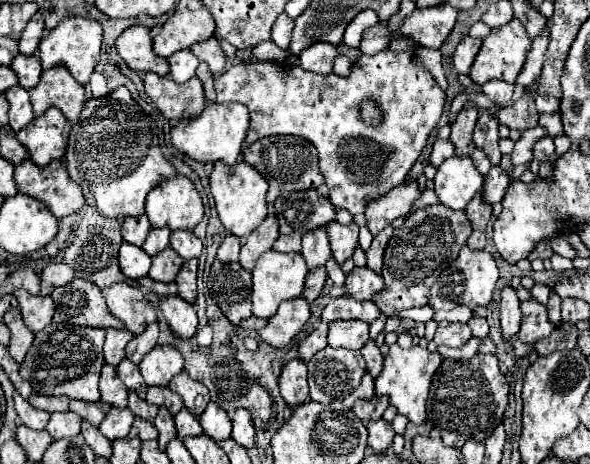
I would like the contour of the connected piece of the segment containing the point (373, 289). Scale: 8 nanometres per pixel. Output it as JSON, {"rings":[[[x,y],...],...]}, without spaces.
{"rings":[[[355,267],[345,281],[347,293],[357,301],[371,301],[383,289],[383,277],[369,271],[369,267]]]}

